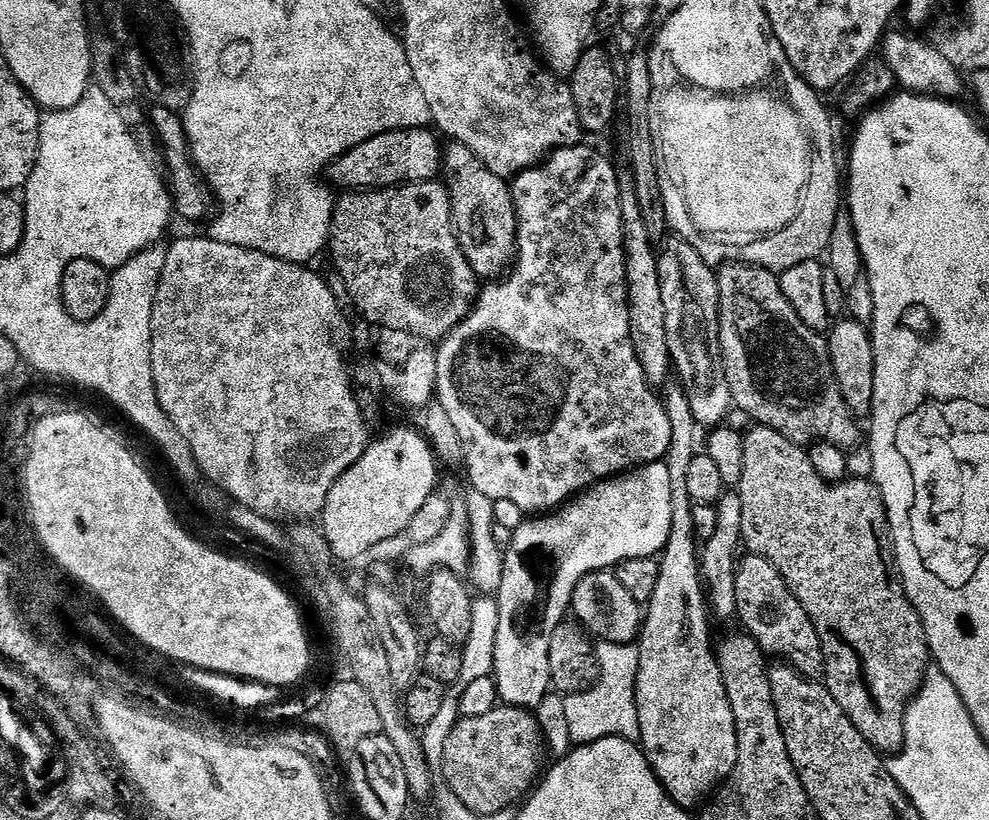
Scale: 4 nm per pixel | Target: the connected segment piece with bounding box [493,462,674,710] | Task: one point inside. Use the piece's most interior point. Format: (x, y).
(628, 517)

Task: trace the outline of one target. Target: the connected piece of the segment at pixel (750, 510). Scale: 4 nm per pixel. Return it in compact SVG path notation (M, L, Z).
M752 426L749 432L743 433L744 449L746 450L746 466L742 470L742 482L738 489L738 495L742 502L742 544L751 555L766 558L778 574L786 582L786 586L802 602L802 610L814 622L814 630L822 642L822 683L824 687L834 694L834 702L846 710L850 722L858 726L858 734L870 742L870 746L881 754L895 754L904 745L904 719L906 710L911 700L918 694L918 690L924 681L924 675L928 673L930 667L930 653L928 651L928 639L924 633L924 627L920 621L918 610L910 602L910 598L904 589L904 581L898 575L898 569L894 563L894 549L890 539L890 529L888 527L888 507L884 505L884 495L880 493L880 487L871 479L852 480L845 478L838 484L832 484L824 480L814 470L814 462L809 458L807 451L801 445L790 442L778 430L763 426Z

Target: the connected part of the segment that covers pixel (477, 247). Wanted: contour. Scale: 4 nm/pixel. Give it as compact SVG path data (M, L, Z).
M455 142L447 145L442 176L452 199L452 222L456 226L456 237L462 254L470 262L474 274L481 281L495 282L501 279L515 261L518 234L518 218L509 181L505 177L494 174L494 170L490 170L490 166L486 166L486 162L482 162L482 158L474 154L474 150Z

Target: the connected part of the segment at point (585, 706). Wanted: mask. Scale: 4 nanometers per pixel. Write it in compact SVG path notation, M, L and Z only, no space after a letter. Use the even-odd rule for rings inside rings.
M636 644L595 645L597 660L600 663L600 678L596 685L586 693L565 696L564 724L573 745L593 744L602 738L622 738L633 742L640 739L638 710L636 709L636 679L640 650Z

